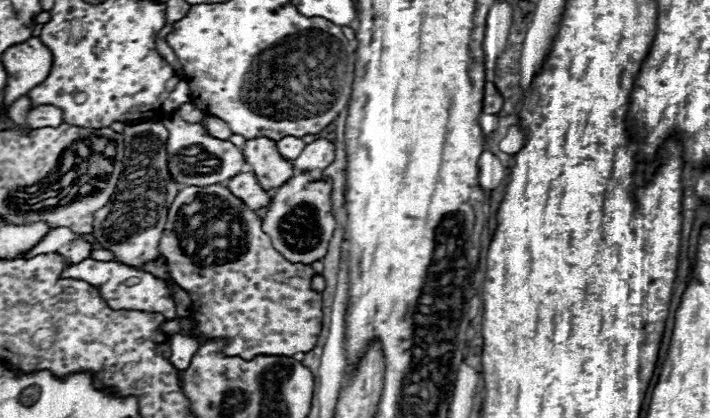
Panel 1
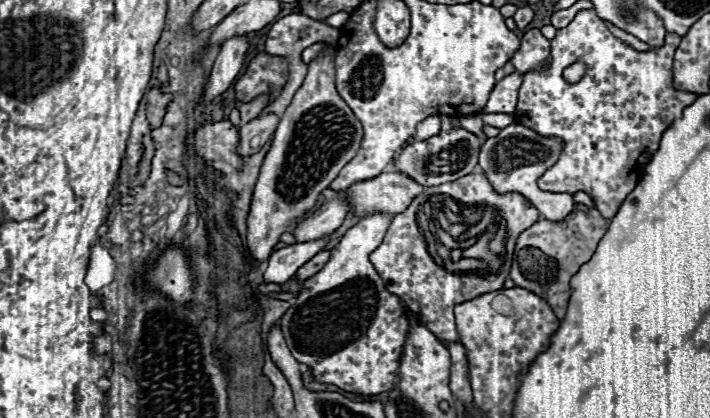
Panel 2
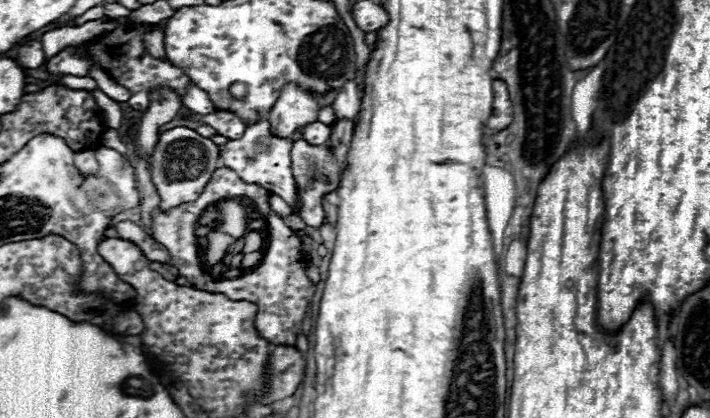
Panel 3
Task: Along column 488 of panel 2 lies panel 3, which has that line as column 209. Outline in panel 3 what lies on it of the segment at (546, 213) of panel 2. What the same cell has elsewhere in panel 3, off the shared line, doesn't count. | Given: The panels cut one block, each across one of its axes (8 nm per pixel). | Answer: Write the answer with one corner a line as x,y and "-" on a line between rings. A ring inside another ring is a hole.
178,126
174,130
162,132
158,146
154,150
154,170
152,170
152,180
160,192
160,210
170,210
178,204
186,204
196,200
206,184
210,182
212,174
218,168
218,158
220,158
220,146
214,144
210,138
200,136
196,130
192,128
184,128

